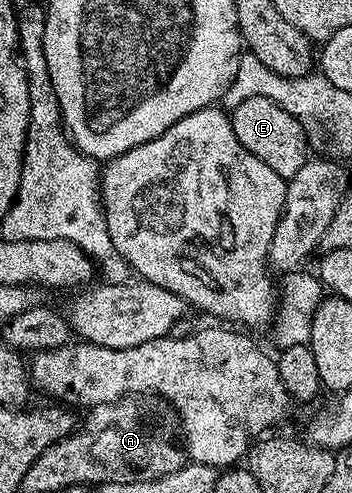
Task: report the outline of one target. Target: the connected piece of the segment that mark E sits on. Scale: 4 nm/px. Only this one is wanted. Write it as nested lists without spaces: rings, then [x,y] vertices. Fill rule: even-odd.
[[[264,96],[245,98],[245,102],[230,109],[229,115],[233,134],[237,134],[237,142],[241,142],[241,146],[245,146],[249,154],[261,158],[265,166],[277,170],[277,174],[281,174],[283,180],[290,180],[293,174],[297,174],[297,170],[301,170],[301,166],[305,166],[309,159],[307,152],[309,133],[298,118],[277,106],[277,102]]]

